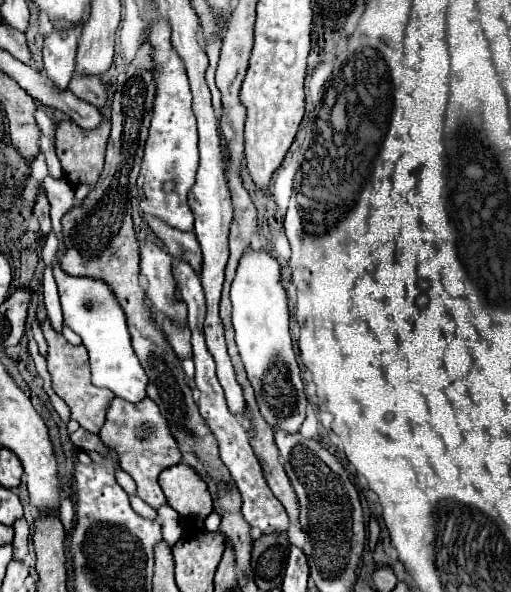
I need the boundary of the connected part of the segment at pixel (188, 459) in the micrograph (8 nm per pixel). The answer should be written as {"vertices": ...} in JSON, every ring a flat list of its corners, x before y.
{"vertices":[[144,41,138,49,134,61,128,65,126,77,118,83,114,99,112,99,112,133,106,149,106,165,96,183,96,187,88,193,82,205,76,205,62,219,62,239,66,245,66,253,60,259,60,267,74,277,92,277,104,281,112,293,116,295,120,307,124,309,128,329,132,335,132,347,140,359,148,375,146,393,154,403,158,403,162,415,168,419,172,435,178,439,182,461,188,463,194,471,206,479,208,489,214,497,214,511,222,517,220,533,224,533,236,553,236,565,242,573,250,573,250,553,252,553,252,537,250,525,242,519,240,513,240,495,234,487,226,465,218,457,218,443,210,435,206,421,198,413,198,405,192,399,192,389,186,385,186,375,182,371,180,359,174,349,166,341,166,335,160,323,154,319,152,305,146,303,146,291,140,285,140,247,132,225,130,213,130,195,132,185,138,179,140,163,144,155,144,143,148,137,148,127,152,119,152,107,156,97,156,81,154,81,154,47]]}

